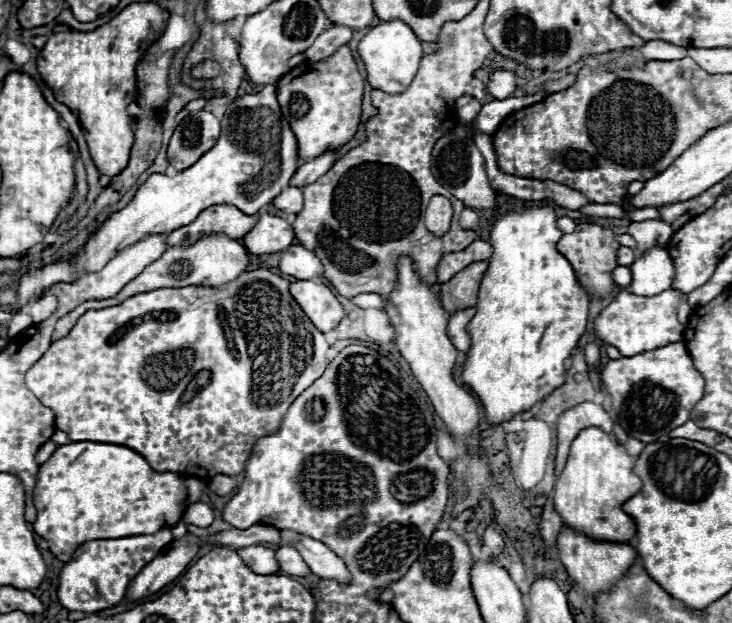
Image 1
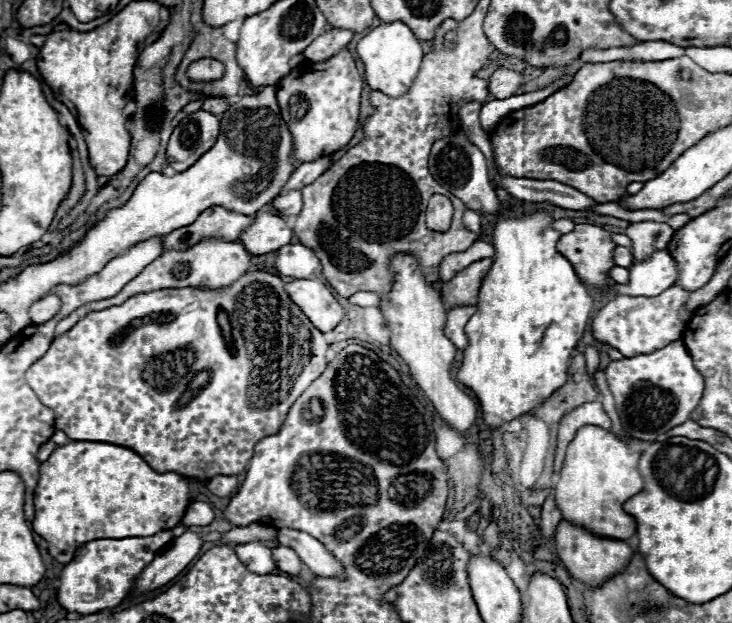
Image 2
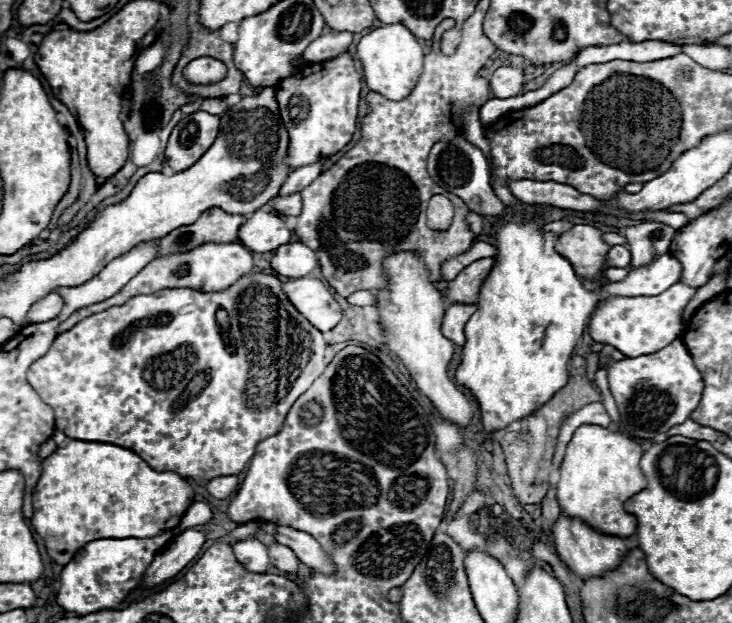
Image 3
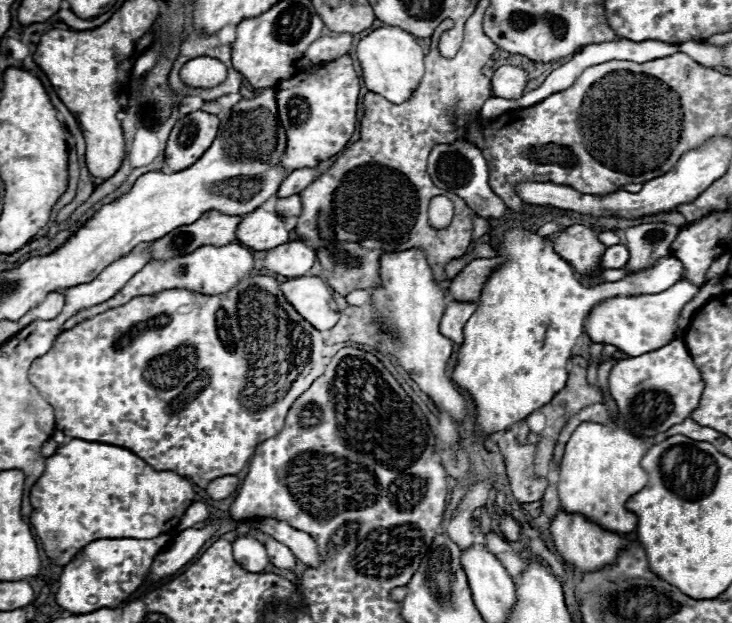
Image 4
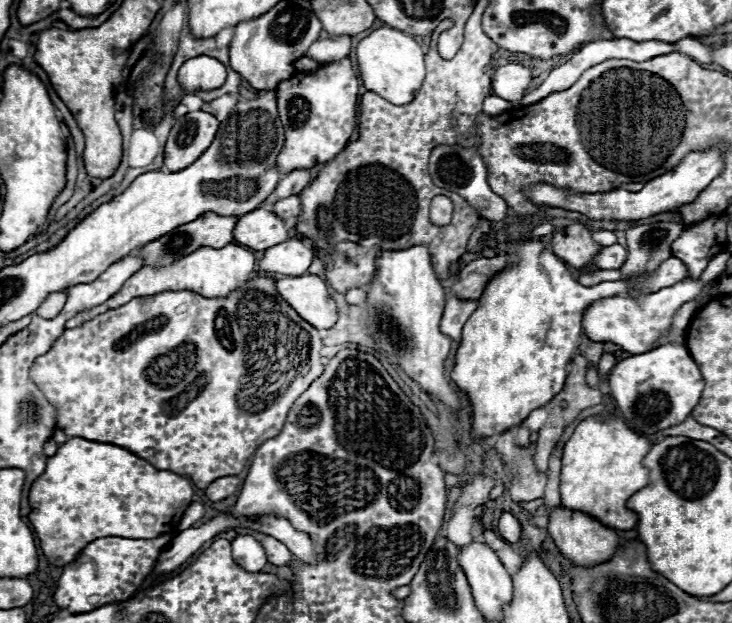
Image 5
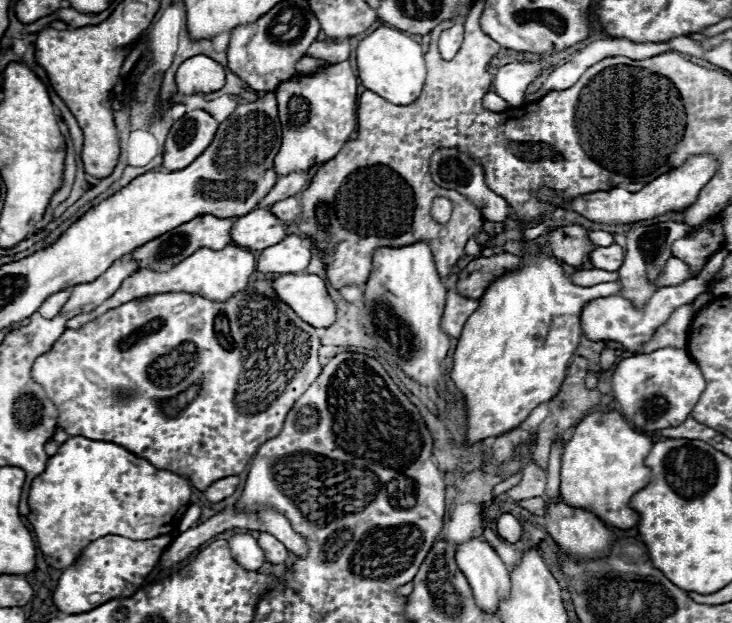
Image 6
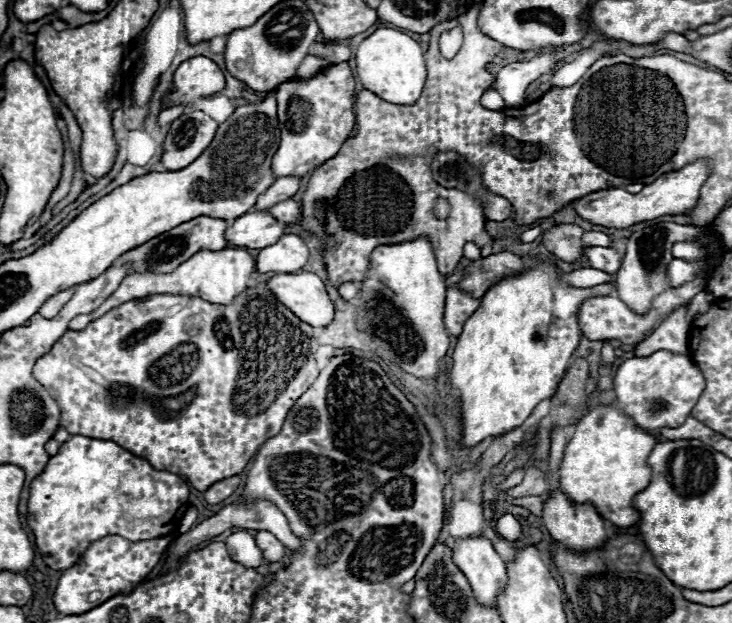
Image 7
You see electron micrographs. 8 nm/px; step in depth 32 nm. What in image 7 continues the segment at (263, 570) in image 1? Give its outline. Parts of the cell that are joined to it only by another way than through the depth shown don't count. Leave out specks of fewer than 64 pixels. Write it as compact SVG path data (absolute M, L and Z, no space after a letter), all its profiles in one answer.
M244 530L234 532L232 536L228 536L226 538L226 548L228 548L228 554L230 554L232 560L242 562L248 568L256 568L262 562L262 552L256 546L254 536L250 536Z

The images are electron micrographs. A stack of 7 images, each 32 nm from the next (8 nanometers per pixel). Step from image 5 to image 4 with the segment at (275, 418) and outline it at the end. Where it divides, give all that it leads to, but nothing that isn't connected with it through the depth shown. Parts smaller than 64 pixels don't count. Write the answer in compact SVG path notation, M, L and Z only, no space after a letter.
M252 276L242 280L238 286L234 286L228 294L220 294L220 296L204 296L192 290L162 290L158 294L150 294L150 296L136 296L128 302L128 332L140 324L146 322L154 316L168 316L170 318L170 326L172 330L162 330L162 334L152 334L150 342L134 342L136 338L132 338L124 348L116 348L114 344L110 346L110 336L100 336L98 332L90 336L90 320L80 322L78 326L64 330L54 346L40 358L36 358L30 366L30 382L40 390L40 394L48 400L48 404L54 406L56 410L56 428L62 430L66 436L70 438L82 438L82 440L90 440L90 442L108 442L108 444L116 444L122 448L132 450L136 456L144 458L150 466L154 466L156 470L172 470L184 478L190 478L196 486L206 488L214 478L220 476L232 476L232 474L240 474L242 468L248 464L248 460L252 458L252 452L256 450L256 444L260 444L260 440L268 440L268 436L276 436L276 432L280 432L280 428L284 426L284 416L288 414L288 408L296 402L296 398L306 392L310 388L310 384L322 376L326 364L322 362L322 348L324 348L324 340L320 336L320 332L308 324L282 296L280 288L278 288L278 280L272 276Z

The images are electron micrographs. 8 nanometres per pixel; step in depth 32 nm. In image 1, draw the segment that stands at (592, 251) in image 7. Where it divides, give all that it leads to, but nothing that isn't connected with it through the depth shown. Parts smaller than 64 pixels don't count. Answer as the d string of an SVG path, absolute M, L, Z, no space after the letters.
M620 246L620 248L618 248L618 256L616 256L616 260L618 260L620 266L630 266L630 264L636 260L636 254L634 254L632 248Z

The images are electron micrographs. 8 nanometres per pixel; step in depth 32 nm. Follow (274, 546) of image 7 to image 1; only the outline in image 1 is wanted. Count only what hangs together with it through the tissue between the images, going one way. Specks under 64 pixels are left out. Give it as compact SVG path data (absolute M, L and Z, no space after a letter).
M280 546L276 550L276 560L280 564L280 570L290 574L290 576L304 576L304 574L310 572L306 562L302 560L302 556L290 546Z

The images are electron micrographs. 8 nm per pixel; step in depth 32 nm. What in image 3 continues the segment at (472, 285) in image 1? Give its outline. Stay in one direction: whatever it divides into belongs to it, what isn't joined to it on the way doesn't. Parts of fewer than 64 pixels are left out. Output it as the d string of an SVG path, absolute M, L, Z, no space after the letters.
M482 258L468 264L454 280L448 282L448 288L444 290L446 302L448 304L476 304L480 288L494 264L496 264L494 258Z

